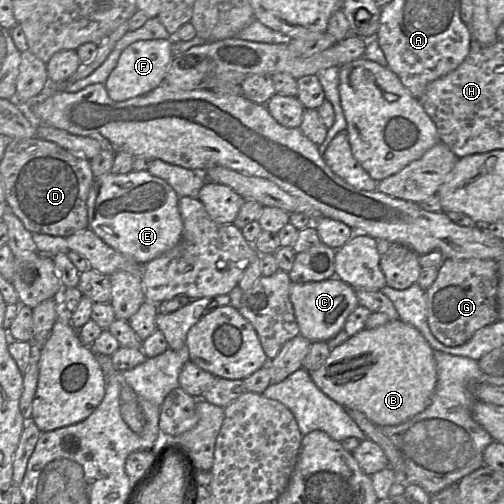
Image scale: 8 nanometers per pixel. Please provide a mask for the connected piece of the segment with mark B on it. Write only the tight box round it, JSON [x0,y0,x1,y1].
[309,319,437,427]

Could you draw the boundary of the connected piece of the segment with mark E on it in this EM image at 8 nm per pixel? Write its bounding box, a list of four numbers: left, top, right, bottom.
[87,171,183,265]

